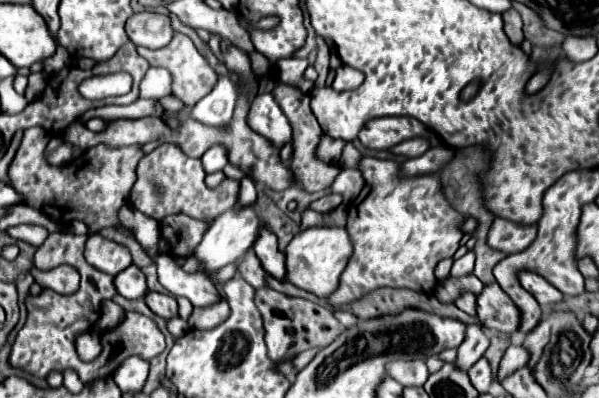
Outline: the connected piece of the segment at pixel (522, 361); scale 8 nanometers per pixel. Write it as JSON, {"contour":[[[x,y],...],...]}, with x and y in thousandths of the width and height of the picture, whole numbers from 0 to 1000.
{"contour":[[[851,867],[848,882],[845,882],[841,897],[838,897],[838,912],[835,912],[835,932],[838,932],[838,937],[831,937],[831,952],[841,952],[845,937],[861,932],[861,927],[881,917],[881,907],[885,907],[885,882],[881,882],[881,877]]]}

